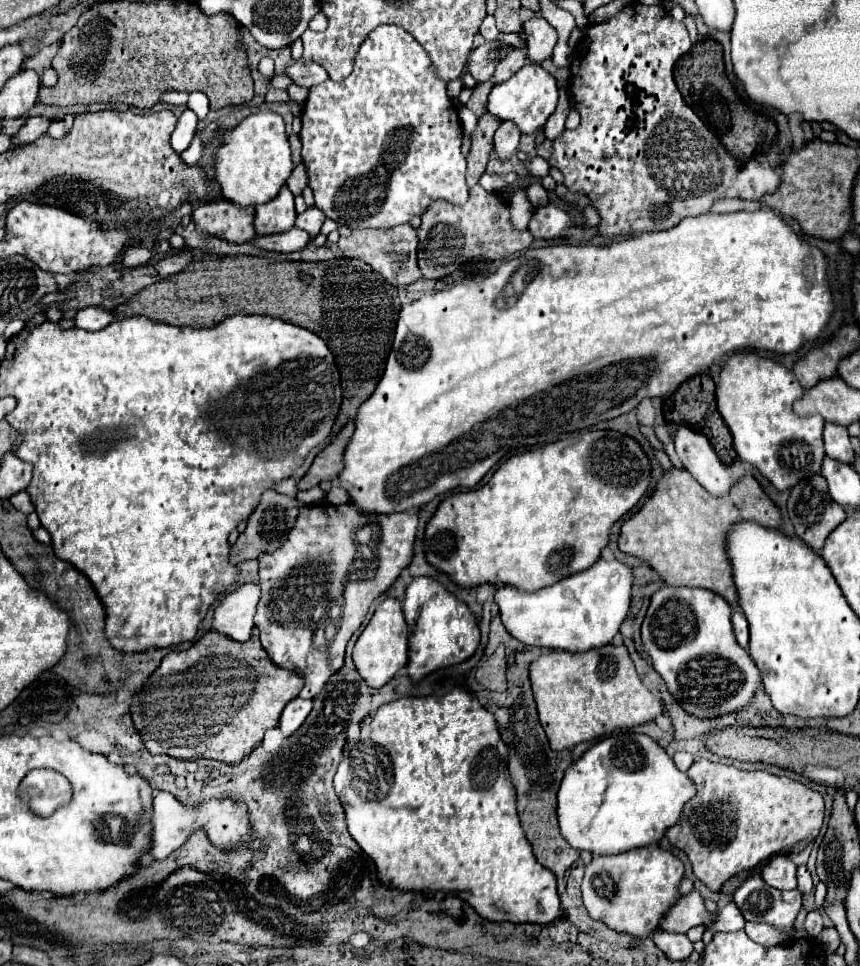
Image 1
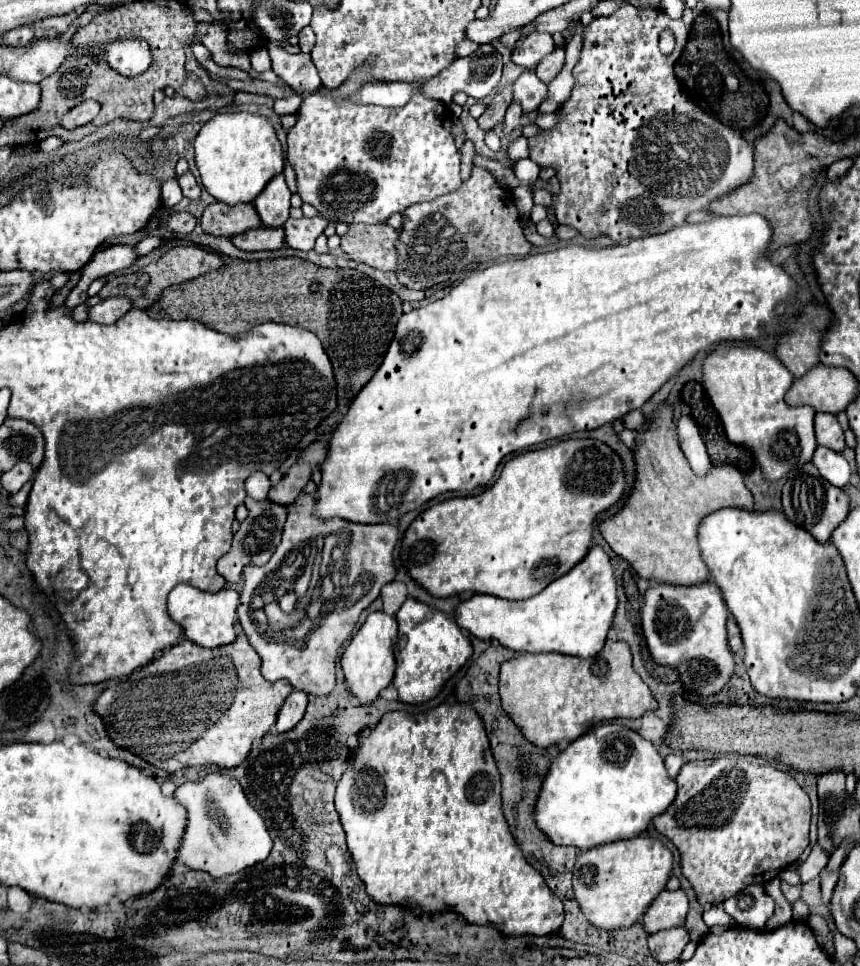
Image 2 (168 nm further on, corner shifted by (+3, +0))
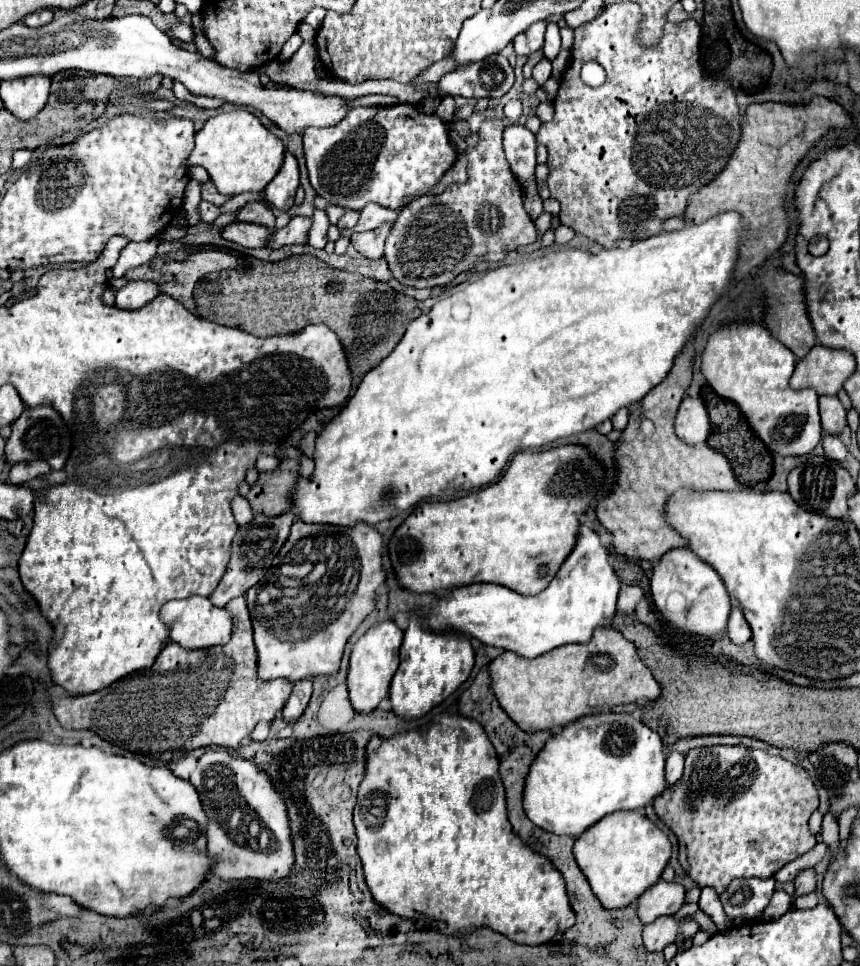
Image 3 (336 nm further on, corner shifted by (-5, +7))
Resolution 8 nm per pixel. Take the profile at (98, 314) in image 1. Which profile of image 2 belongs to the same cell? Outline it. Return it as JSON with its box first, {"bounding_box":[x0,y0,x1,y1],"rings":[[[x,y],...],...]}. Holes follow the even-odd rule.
{"bounding_box":[90,297,132,325],"rings":[[[112,297],[90,307],[90,319],[102,325],[108,325],[108,323],[116,323],[130,309],[132,309],[132,301],[128,297]]]}

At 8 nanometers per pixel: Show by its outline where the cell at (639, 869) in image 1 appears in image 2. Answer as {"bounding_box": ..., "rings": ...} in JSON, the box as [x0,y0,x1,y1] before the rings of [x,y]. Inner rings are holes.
{"bounding_box":[572,833,672,931],"rings":[[[640,833],[620,843],[604,843],[604,847],[580,851],[572,871],[572,885],[586,919],[600,929],[612,931],[640,921],[656,895],[666,887],[670,873],[672,853],[658,839]]]}

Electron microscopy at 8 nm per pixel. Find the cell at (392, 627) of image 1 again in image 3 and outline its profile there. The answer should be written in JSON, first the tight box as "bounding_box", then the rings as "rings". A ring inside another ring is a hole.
{"bounding_box":[346,620,404,712],"rings":[[[384,620],[368,628],[368,632],[362,638],[358,638],[358,642],[354,644],[350,654],[350,670],[346,678],[350,690],[350,702],[354,710],[372,712],[380,704],[380,700],[388,696],[392,676],[398,670],[398,650],[402,644],[402,634],[404,632],[396,626],[394,620]]]}

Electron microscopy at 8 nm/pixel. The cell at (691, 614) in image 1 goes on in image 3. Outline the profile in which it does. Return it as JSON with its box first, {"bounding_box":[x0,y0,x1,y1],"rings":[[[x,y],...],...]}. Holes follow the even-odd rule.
{"bounding_box":[650,548,730,638],"rings":[[[680,548],[664,554],[654,564],[650,590],[654,606],[674,630],[702,638],[716,638],[726,632],[730,616],[730,598],[726,586],[718,572],[702,558],[692,554],[692,550]]]}

